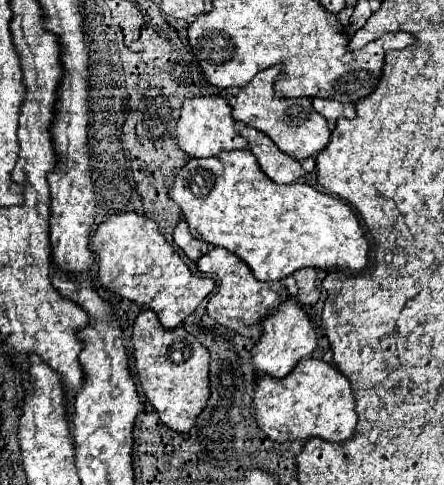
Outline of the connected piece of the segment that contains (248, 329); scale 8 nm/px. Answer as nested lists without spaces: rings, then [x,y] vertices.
[[[212,247],[206,255],[202,255],[196,261],[196,265],[202,273],[210,273],[218,279],[218,289],[206,305],[208,315],[214,321],[218,321],[220,325],[224,325],[244,337],[258,339],[262,333],[262,321],[266,317],[270,317],[272,311],[278,309],[280,303],[284,303],[288,299],[288,291],[280,281],[268,281],[268,283],[256,281],[252,271],[246,267],[246,263],[242,259],[238,259],[234,253],[230,253],[228,249]]]

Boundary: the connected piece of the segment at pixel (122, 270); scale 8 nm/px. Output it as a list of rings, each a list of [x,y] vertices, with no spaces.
[[[136,211],[114,213],[102,221],[92,237],[92,251],[98,255],[100,285],[120,297],[154,309],[160,323],[168,329],[182,325],[182,321],[214,289],[214,279],[192,275],[182,257],[160,233],[158,225]]]

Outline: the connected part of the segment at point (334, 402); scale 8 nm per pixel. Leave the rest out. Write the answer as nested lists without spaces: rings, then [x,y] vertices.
[[[300,359],[298,365],[288,373],[284,379],[272,379],[272,377],[260,377],[256,381],[254,389],[254,409],[256,409],[256,421],[262,427],[262,433],[266,437],[270,435],[276,441],[306,441],[312,437],[322,437],[326,441],[344,441],[348,439],[356,429],[356,413],[354,413],[354,397],[350,389],[350,381],[330,363],[324,363],[322,359]]]

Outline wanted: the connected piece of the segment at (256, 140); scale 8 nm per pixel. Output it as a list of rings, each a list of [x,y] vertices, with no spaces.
[[[244,123],[236,125],[242,137],[248,139],[248,147],[258,159],[262,171],[274,181],[274,183],[300,183],[304,181],[306,171],[302,169],[300,161],[294,157],[288,157],[284,151],[280,151],[266,133],[248,127]]]

